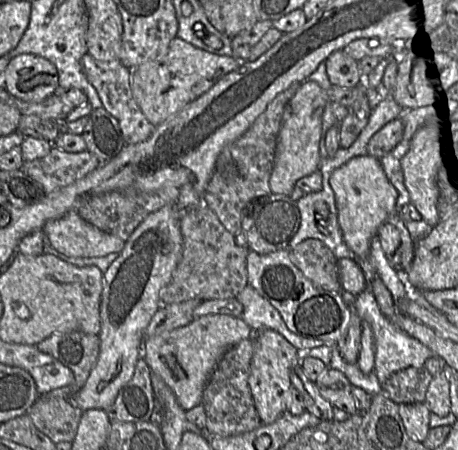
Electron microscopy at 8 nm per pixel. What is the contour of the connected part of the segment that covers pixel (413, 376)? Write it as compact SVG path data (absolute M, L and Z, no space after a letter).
M408 367L393 373L381 385L384 392L397 404L422 403L433 376L424 367Z

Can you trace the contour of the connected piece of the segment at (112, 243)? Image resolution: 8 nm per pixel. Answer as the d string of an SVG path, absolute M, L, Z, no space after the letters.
M76 209L69 210L61 218L48 221L42 231L56 251L70 257L103 257L110 253L120 253L125 246L124 240L85 221Z

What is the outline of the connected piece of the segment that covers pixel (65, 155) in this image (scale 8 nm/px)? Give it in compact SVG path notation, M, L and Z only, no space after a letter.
M53 146L47 155L24 161L21 170L39 182L48 194L83 178L100 164L100 160L87 149L66 152Z

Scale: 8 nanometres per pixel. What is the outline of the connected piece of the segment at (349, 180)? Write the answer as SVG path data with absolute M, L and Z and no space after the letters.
M369 155L354 157L336 168L329 183L335 194L343 240L358 259L366 260L378 228L397 213L398 192L385 174L380 161Z

